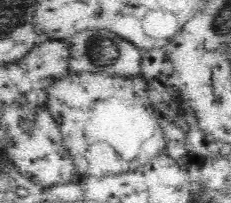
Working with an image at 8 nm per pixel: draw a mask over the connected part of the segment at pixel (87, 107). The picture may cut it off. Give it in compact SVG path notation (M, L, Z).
M78 73L70 74L66 78L54 80L48 83L48 102L46 108L58 128L62 128L64 136L64 146L68 152L76 158L80 166L80 174L112 174L122 175L123 173L138 170L144 164L156 161L158 156L166 152L166 136L162 134L160 122L158 122L158 112L154 107L154 98L148 98L147 80L140 75L129 77L113 77L103 73Z

